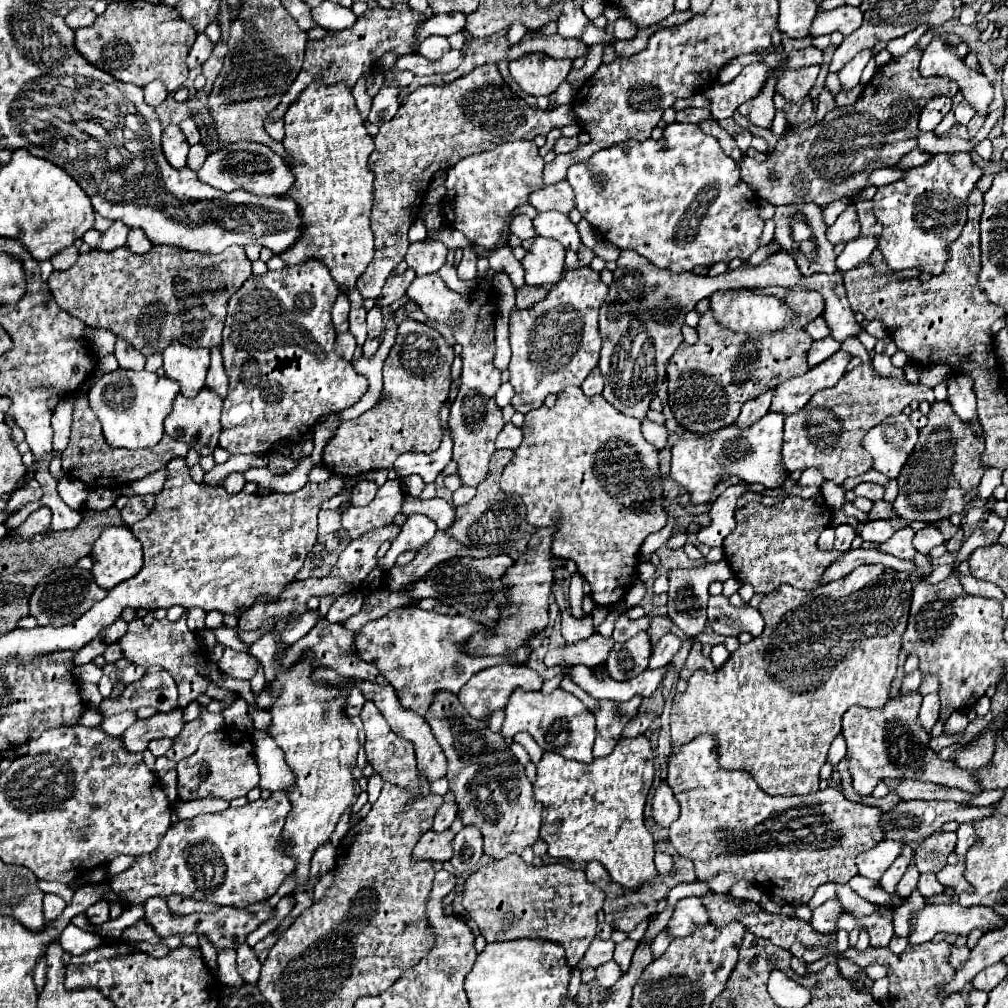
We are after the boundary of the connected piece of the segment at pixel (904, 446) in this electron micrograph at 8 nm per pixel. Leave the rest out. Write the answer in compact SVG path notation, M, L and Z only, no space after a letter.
M903 414L893 416L887 424L879 424L863 440L863 448L873 454L873 468L897 478L917 444L919 430Z

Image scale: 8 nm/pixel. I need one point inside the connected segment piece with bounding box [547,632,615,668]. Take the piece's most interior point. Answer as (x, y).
(593, 652)

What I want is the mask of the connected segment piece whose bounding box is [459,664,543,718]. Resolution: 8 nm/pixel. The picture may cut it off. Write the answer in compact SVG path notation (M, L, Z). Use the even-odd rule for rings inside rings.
M499 664L499 666L491 666L485 668L481 672L477 672L459 692L459 702L461 706L473 716L473 718L483 718L485 714L491 714L495 710L503 710L507 706L507 700L511 696L511 692L515 688L523 688L527 692L537 692L543 688L543 680L539 678L539 674L535 670L531 670L529 666L511 666L511 664Z

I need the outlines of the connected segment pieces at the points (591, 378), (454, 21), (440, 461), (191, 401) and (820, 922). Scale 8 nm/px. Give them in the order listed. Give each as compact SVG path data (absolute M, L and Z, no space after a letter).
M595 368L595 370L585 378L585 382L581 384L581 388L583 388L583 392L585 392L587 396L595 396L595 394L601 394L601 392L603 392L603 376L601 376L599 368Z
M453 12L453 14L435 14L431 20L423 22L417 34L417 42L423 42L427 36L451 36L465 30L465 14Z
M443 430L443 442L441 442L441 448L437 452L403 454L395 460L395 470L401 476L419 474L425 480L425 484L431 484L431 482L435 482L435 478L443 470L443 466L447 466L451 462L451 450L453 450L453 440L449 436L449 430Z
M203 388L195 398L185 398L183 394L179 394L175 398L173 412L165 418L165 434L169 434L175 440L187 442L191 448L197 450L199 456L213 454L213 450L219 444L217 438L219 438L219 432L221 432L221 424L219 424L221 404L223 404L223 400L207 388Z
M831 898L827 900L823 906L813 910L813 920L811 920L811 928L817 932L837 932L837 918L847 912L845 906L841 904L839 898Z

